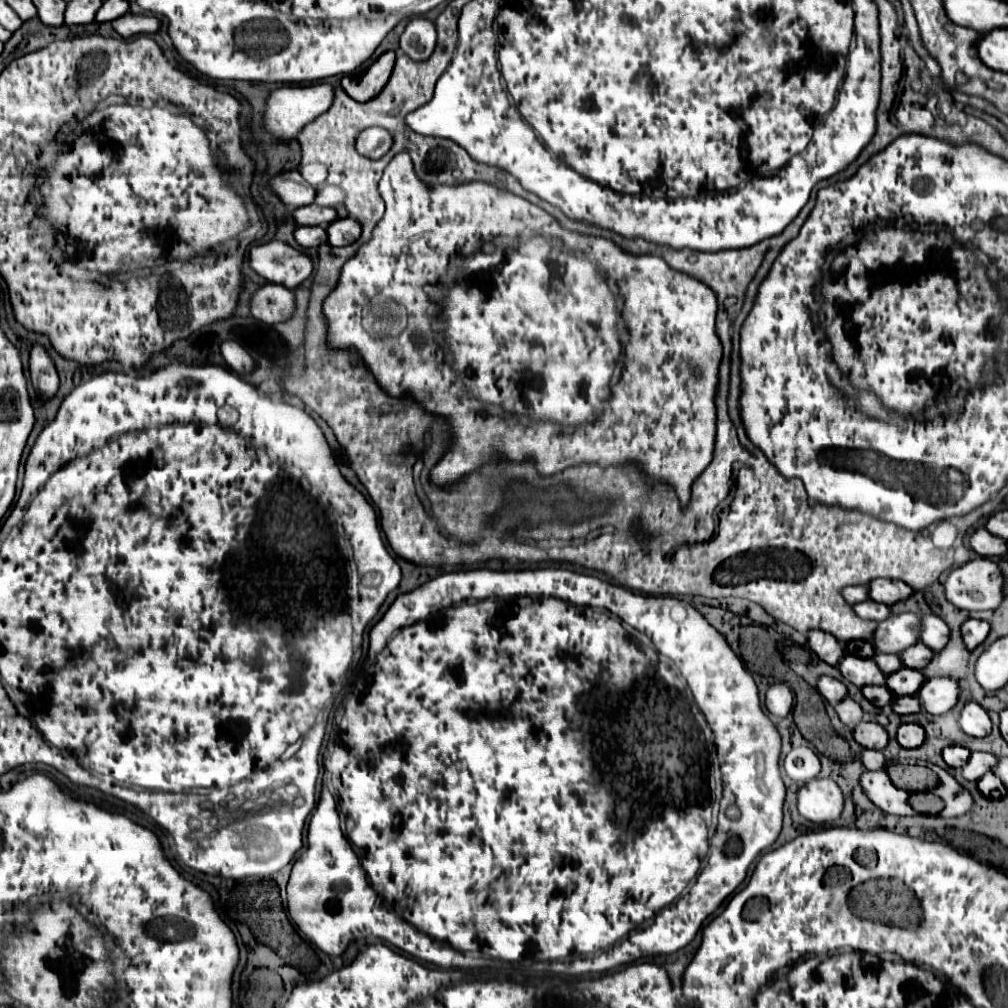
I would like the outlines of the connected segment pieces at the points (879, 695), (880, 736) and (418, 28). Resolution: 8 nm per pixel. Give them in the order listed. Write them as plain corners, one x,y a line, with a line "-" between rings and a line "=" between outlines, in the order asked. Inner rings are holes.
867,685
867,687
863,687
861,691
863,691
863,695
865,695
873,705
877,705
877,707
891,705
891,701
893,701
893,693
887,691
887,687
883,687
883,685
=
859,723
855,727
853,737
857,739
859,745
863,745
867,749
883,749
889,743
887,731
877,723
=
413,17
401,35
401,51
407,53
413,61
429,59
435,49
435,43
435,23
425,17

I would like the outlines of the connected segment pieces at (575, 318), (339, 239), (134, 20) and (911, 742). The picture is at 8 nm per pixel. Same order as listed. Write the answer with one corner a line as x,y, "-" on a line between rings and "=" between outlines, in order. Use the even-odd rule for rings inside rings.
399,153
399,155
395,155
395,157
393,157
393,159
391,159
391,163
389,163
389,165
387,165
387,169
385,169
385,175
383,175
383,179
381,179
381,183
379,183
379,191
381,191
381,195
383,195
383,199
385,199
385,203
387,203
387,211
385,211
385,217
383,217
383,219
381,219
381,221
379,221
379,225
377,225
377,227
375,227
375,231
373,231
373,237
371,237
371,241
369,241
369,243
365,243
365,245
363,245
363,247
361,247
361,249
359,249
359,251
357,251
357,255
355,255
355,257
351,257
351,259
349,259
349,261
347,261
347,263
345,263
345,265
343,265
343,271
341,271
341,279
339,279
339,283
337,283
337,287
335,287
335,291
333,291
333,293
331,293
331,295
329,295
329,297
327,297
327,299
325,299
325,303
323,303
323,313
325,313
325,317
327,317
327,325
329,325
329,337
327,337
327,341
329,341
329,345
331,345
331,347
347,347
347,349
355,349
355,351
357,351
357,353
359,353
359,355
361,355
361,357
363,357
363,361
365,361
365,365
367,365
367,367
369,367
369,369
371,369
371,371
373,371
373,375
375,375
375,379
377,379
377,383
379,383
379,385
381,385
381,387
383,387
383,389
385,389
385,391
387,391
387,393
389,393
389,395
393,395
393,397
399,397
399,395
403,395
403,393
411,393
411,395
413,395
413,397
415,397
415,399
417,399
417,401
419,401
419,403
421,403
421,405
423,405
423,409
427,409
427,411
429,411
429,413
437,413
437,415
445,415
445,417
447,417
447,419
449,419
449,423
451,423
451,433
453,433
453,445
451,445
451,449
449,449
449,451
447,451
447,453
445,453
445,457
443,457
443,459
441,459
441,461
439,461
439,463
437,463
437,465
435,465
435,469
433,469
433,471
431,471
431,481
433,481
433,483
435,483
435,485
447,485
447,483
455,483
455,481
459,481
459,477
463,477
463,475
465,475
465,473
469,473
469,471
473,471
473,469
475,469
475,467
479,467
479,465
481,465
481,463
487,463
487,461
491,461
491,459
497,459
497,457
503,457
503,455
505,455
505,457
507,457
507,459
513,459
513,461
523,461
523,457
531,457
531,459
535,459
535,461
537,461
537,469
539,469
539,471
541,471
541,473
543,473
543,475
551,475
551,473
559,473
559,471
563,471
563,469
565,469
565,467
571,467
571,465
579,465
579,463
583,463
583,461
593,461
593,463
599,463
599,465
601,465
601,467
609,467
609,465
617,465
617,463
625,463
625,461
635,461
635,463
637,463
637,465
639,465
639,467
641,467
641,469
643,469
643,471
647,471
647,475
649,475
649,477
651,477
651,475
653,475
653,479
655,479
655,481
661,481
661,483
671,483
671,485
673,485
673,487
675,487
675,491
677,491
677,495
679,495
679,499
681,499
681,501
683,501
683,503
687,503
687,501
689,501
689,491
691,491
691,483
693,483
693,481
695,481
695,477
697,477
697,475
699,475
699,473
703,473
703,469
705,469
705,467
707,467
707,465
709,465
709,463
711,463
711,457
713,457
713,443
715,443
715,419
717,419
717,417
713,417
713,413
715,413
715,403
713,403
713,399
715,399
715,387
717,387
717,381
719,381
719,379
717,379
717,371
719,371
719,361
721,361
721,341
719,341
719,337
717,337
717,333
715,333
715,315
717,315
717,297
715,297
715,293
713,293
713,291
711,291
711,289
709,289
709,287
705,287
705,285
703,285
703,283
701,283
701,281
699,281
699,279
695,279
695,277
691,277
691,275
685,275
685,273
679,273
679,271
673,271
673,269
669,269
669,265
667,265
667,263
665,263
665,261
663,261
663,259
661,259
661,257
655,257
655,255
641,255
641,257
635,257
635,255
629,255
629,253
625,253
625,251
621,251
621,247
617,247
617,245
615,245
615,243
613,243
613,241
609,241
609,239
601,239
601,237
587,237
587,235
581,235
581,233
571,233
571,231
565,231
565,229
563,229
563,227
561,227
561,225
559,225
559,223
557,223
557,221
555,221
555,219
553,219
553,217
551,217
551,215
549,215
549,213
545,213
545,211
543,211
543,209
539,209
539,207
537,207
537,205
533,205
533,203
529,203
529,201
525,201
525,199
521,199
521,197
517,197
517,195
513,195
513,193
509,193
509,191
499,191
499,189
497,189
497,187
493,187
493,185
489,185
489,183
465,183
465,185
459,185
459,187
447,187
447,185
445,185
445,187
441,187
441,185
437,185
437,187
433,187
433,189
431,189
431,187
427,187
427,185
425,185
425,183
423,183
423,181
419,181
419,179
417,179
417,175
415,175
415,171
413,171
413,163
411,163
411,159
409,159
409,155
407,155
407,153
-
473,237
475,237
475,239
477,239
477,241
481,241
481,243
489,243
489,245
483,245
483,247
479,247
479,249
477,249
477,251
475,251
475,253
473,253
473,255
467,255
467,257
463,257
463,259
459,259
459,261
457,261
457,263
455,263
455,283
453,283
453,287
451,287
451,291
449,291
449,293
447,293
447,295
445,295
445,301
443,301
443,303
441,303
441,307
443,307
443,309
441,309
441,313
443,313
443,315
440,315
440,314
441,314
441,313
440,313
440,310
439,310
439,305
437,305
437,301
435,301
435,300
431,300
431,299
429,299
429,295
427,295
427,293
425,293
425,291
423,291
423,287
425,287
425,285
437,285
437,283
438,283
438,282
437,282
437,279
439,279
439,277
441,277
441,276
443,276
443,275
447,275
447,271
449,271
449,263
453,263
453,261
455,261
455,259
457,259
457,257
459,257
459,255
463,255
463,253
467,253
467,251
469,251
469,249
473,249
473,247
471,247
471,245
473,245
-
561,241
563,241
563,243
565,243
565,245
567,245
567,247
568,247
568,248
569,248
569,249
570,249
570,250
571,250
571,251
581,251
581,253
583,253
583,255
587,255
587,259
585,259
585,257
583,257
583,255
573,255
573,253
571,253
571,251
567,251
567,247
565,247
565,245
563,245
563,243
561,243
-
589,259
593,259
593,261
595,261
595,263
597,263
597,265
599,265
599,267
601,267
601,271
603,271
603,273
605,273
605,275
609,275
609,277
611,277
611,279
621,279
621,281
623,281
623,283
621,283
621,285
617,285
617,287
619,287
619,289
621,289
621,287
623,287
623,289
625,289
625,303
623,303
623,313
635,313
635,317
633,317
633,319
635,319
635,321
633,321
633,319
629,319
629,335
627,335
627,337
625,337
625,343
623,343
623,353
625,353
625,367
623,367
623,373
621,373
621,379
619,379
619,383
617,383
617,385
615,385
615,387
613,387
613,389
611,389
611,395
609,395
609,381
611,381
611,375
613,375
613,369
615,369
615,361
617,361
617,357
619,357
619,353
621,353
621,341
619,341
619,333
617,333
617,307
615,307
615,297
613,297
613,293
611,293
611,291
609,291
609,287
607,287
607,283
605,283
605,277
603,277
603,275
599,275
599,273
597,273
597,269
595,269
595,265
593,265
593,263
591,263
591,261
589,261
-
371,303
375,303
375,307
373,307
373,309
369,309
369,313
371,313
371,315
373,315
373,325
375,325
375,323
377,323
377,325
375,325
375,329
377,329
377,331
373,331
373,333
369,333
369,331
367,331
367,329
365,329
365,327
363,327
363,309
365,309
365,307
367,307
367,305
371,305
-
399,305
401,305
401,307
403,307
403,309
405,309
405,313
407,313
407,321
405,321
405,327
401,327
401,333
399,333
-
535,343
537,343
537,379
535,379
535,349
533,349
533,347
535,347
-
453,371
455,371
455,373
459,373
459,375
461,375
461,381
463,381
463,385
465,385
465,387
469,387
469,389
471,389
471,393
473,393
473,397
477,397
477,399
479,399
479,401
483,401
483,403
485,403
485,405
493,405
493,407
485,407
485,411
489,411
489,413
491,413
491,409
495,409
495,407
497,407
497,409
503,409
503,411
507,411
507,413
513,413
513,415
507,415
507,413
499,413
499,415
491,415
491,417
485,417
485,415
483,415
483,413
477,413
477,411
473,411
473,409
471,409
471,401
470,401
470,400
469,400
469,398
468,398
468,397
467,397
467,391
465,391
465,388
464,388
464,387
463,387
463,386
462,386
462,384
461,384
461,381
460,381
460,379
459,379
459,377
458,377
458,376
457,376
457,375
456,375
456,374
455,374
455,373
453,373
-
527,419
533,419
533,421
553,421
553,423
527,423
-
555,423
557,423
557,425
561,425
561,427
577,427
577,425
583,425
583,423
587,423
587,425
583,425
583,427
577,427
577,429
575,429
575,431
569,431
569,433
559,433
559,427
555,427
=
345,217
345,219
337,219
327,227
327,235
329,235
329,243
333,247
345,247
351,245
359,239
361,235
361,227
359,221
353,217
=
125,13
123,17
113,21
113,29
125,39
139,35
139,33
157,33
159,27
161,27
161,21
157,17
149,17
149,15
=
917,723
901,725
899,731
897,731
897,741
905,749
917,749
925,741
925,729
921,725
917,725

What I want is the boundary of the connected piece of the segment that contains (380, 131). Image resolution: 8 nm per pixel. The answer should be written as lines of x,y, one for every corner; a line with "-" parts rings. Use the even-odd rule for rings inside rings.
369,127
357,137
357,151
369,159
381,159
393,145
393,135
383,127

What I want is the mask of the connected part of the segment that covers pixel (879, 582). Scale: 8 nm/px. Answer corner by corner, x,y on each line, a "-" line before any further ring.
875,579
873,583
869,583
869,591
873,601
885,603
885,605
905,601
913,595
913,589
907,583
893,581
893,579

